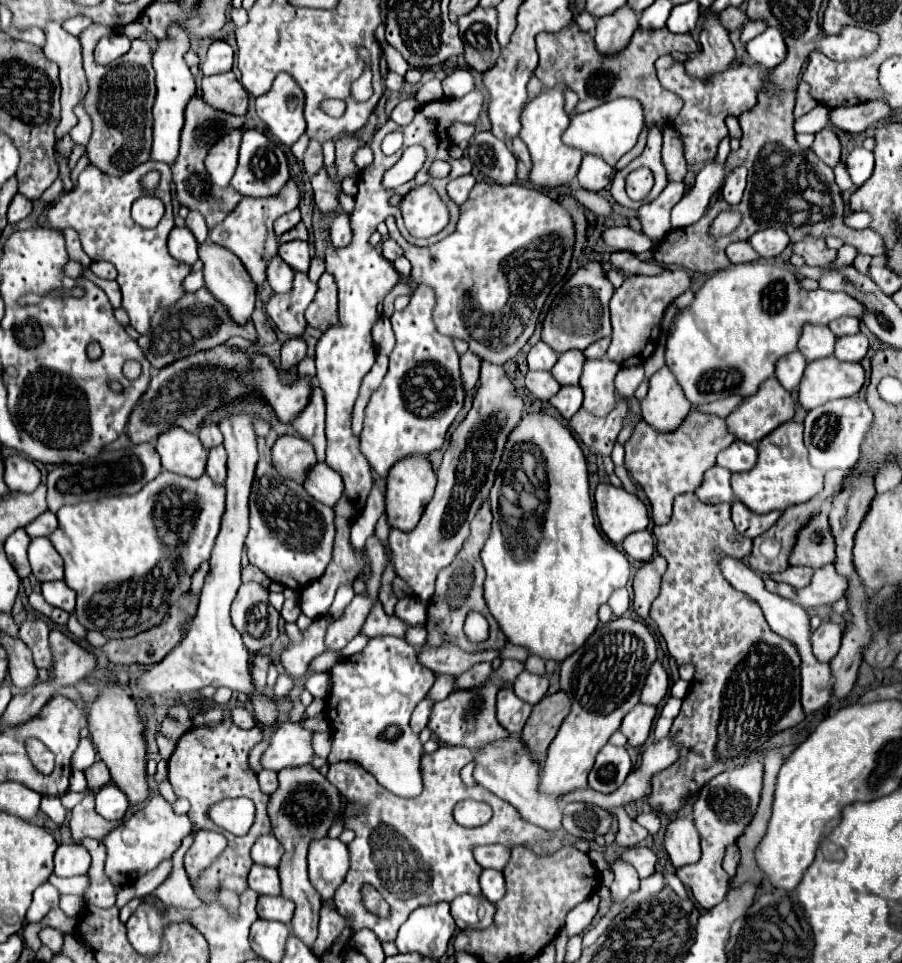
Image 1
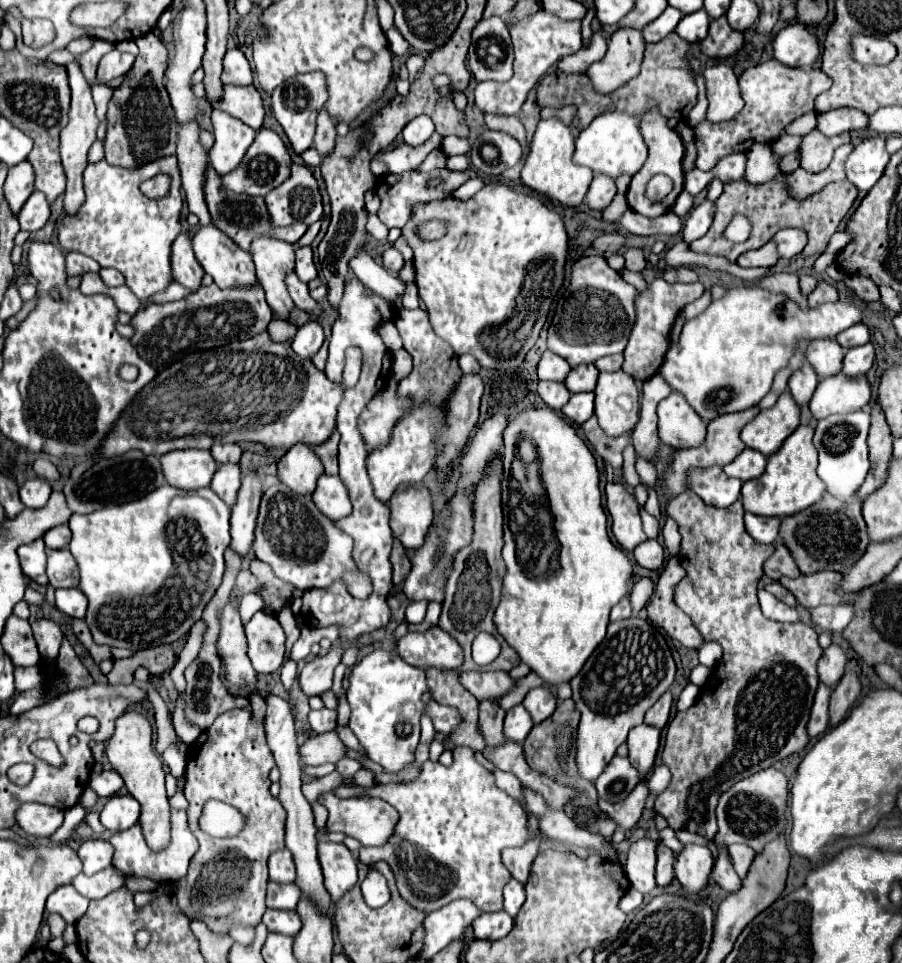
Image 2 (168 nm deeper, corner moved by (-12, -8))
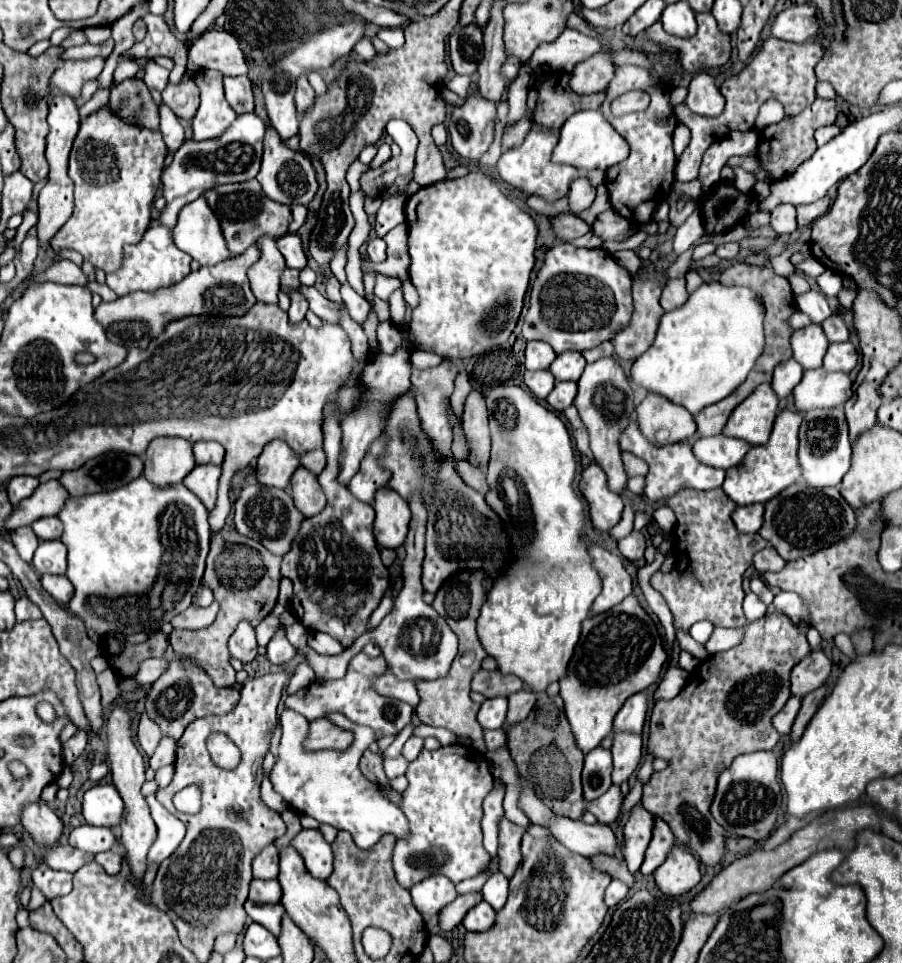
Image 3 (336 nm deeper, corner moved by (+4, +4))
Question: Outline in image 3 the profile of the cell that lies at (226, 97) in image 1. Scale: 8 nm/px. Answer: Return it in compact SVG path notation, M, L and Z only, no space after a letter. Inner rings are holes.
M226 76L224 78L224 90L226 100L236 110L236 114L254 112L254 96L252 96L252 84L248 76Z

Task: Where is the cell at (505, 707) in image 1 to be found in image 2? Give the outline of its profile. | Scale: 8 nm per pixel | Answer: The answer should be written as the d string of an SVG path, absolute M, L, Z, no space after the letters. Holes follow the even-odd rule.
M518 704L518 706L514 706L514 708L510 708L506 712L504 736L506 736L506 740L512 740L512 742L522 744L526 740L528 732L532 730L532 726L534 726L534 722L528 716L528 710L522 704Z

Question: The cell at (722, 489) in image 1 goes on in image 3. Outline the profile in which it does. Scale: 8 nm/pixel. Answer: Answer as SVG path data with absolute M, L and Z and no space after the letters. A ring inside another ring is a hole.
M632 422L628 424L628 428L624 430L624 434L620 436L620 448L624 452L632 452L634 456L642 458L648 462L650 466L650 472L646 476L646 496L652 500L652 502L662 502L666 500L668 496L676 494L678 490L682 488L694 488L694 490L712 490L712 488L718 488L722 486L724 482L724 470L720 468L712 468L712 466L706 466L702 462L696 460L696 456L692 454L692 444L690 442L678 442L678 444L670 444L670 446L664 446L664 448L658 448L658 446L652 446L638 430L638 424Z

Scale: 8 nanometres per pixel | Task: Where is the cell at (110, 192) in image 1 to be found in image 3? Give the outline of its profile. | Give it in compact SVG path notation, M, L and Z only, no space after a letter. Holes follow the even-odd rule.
M108 104L84 118L70 152L68 172L76 184L76 208L72 218L54 236L52 250L76 250L106 274L118 270L124 246L136 244L150 226L152 200L160 186L164 158L166 144L160 130L148 130L136 124L136 120L120 120Z

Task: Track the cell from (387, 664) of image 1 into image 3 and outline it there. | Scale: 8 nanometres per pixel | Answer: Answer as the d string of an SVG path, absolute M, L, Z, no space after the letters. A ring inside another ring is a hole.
M362 652L356 654L356 658L350 662L350 668L342 680L314 680L306 688L298 690L296 694L286 698L286 708L302 714L306 720L318 720L328 716L330 712L340 712L354 724L364 724L376 730L378 738L382 736L396 736L406 724L410 724L414 708L410 704L404 704L396 698L380 696L372 690L372 676L378 676L386 670L386 662L382 656L378 658L366 658Z

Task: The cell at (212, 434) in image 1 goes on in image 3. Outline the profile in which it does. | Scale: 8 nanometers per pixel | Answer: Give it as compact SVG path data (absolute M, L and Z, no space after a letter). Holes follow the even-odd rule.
M196 442L194 444L196 464L216 464L220 466L224 460L224 448L218 442Z

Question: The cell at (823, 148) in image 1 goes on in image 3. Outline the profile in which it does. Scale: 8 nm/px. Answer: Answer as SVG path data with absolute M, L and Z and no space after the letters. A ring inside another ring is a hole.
M816 98L814 104L810 108L806 108L804 112L800 112L798 116L786 121L785 126L780 124L772 124L768 128L762 130L762 138L758 144L758 152L756 158L760 162L760 166L770 174L772 182L778 182L786 176L790 176L792 172L796 172L796 168L806 162L814 152L816 152L816 140L814 140L814 132L820 126L828 126L834 124L836 120L836 102L834 100L824 100L824 98Z

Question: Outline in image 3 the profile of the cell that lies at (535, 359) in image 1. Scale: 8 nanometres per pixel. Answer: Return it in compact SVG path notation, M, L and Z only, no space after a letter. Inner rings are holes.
M528 342L526 346L526 370L546 370L554 362L556 354L552 346L544 342Z

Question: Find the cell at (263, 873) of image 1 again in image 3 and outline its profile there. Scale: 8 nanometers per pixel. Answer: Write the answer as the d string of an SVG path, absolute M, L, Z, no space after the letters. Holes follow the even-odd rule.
M252 880L250 900L256 900L256 904L276 904L276 902L280 902L278 880Z

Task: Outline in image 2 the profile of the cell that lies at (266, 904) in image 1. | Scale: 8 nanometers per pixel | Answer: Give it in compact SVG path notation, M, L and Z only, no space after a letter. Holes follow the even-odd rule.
M266 910L264 924L268 924L270 932L296 936L300 932L300 916L294 910Z

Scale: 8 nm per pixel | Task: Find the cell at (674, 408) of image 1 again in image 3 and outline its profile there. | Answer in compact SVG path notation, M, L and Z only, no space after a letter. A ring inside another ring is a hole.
M648 394L636 406L636 422L646 440L656 446L684 442L696 432L690 412L656 394Z

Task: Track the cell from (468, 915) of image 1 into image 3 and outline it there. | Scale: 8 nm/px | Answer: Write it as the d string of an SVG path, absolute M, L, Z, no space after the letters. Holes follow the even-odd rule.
M480 902L464 916L462 924L468 932L486 932L492 928L494 920L496 920L494 908L488 902Z

